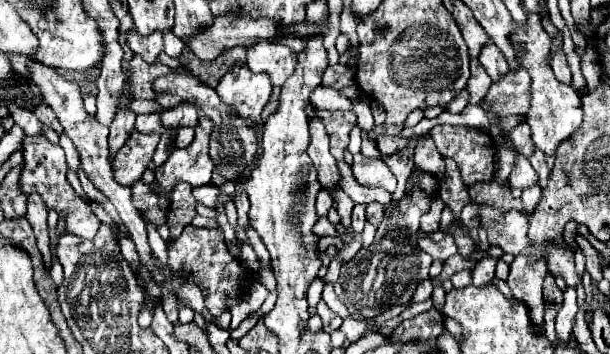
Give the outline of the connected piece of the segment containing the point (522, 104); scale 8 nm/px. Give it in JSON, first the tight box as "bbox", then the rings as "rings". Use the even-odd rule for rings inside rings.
{"bbox":[484,68,530,116],"rings":[[[524,68],[516,72],[510,70],[500,82],[490,86],[484,102],[488,102],[492,112],[496,112],[498,116],[524,116],[530,106],[530,74]]]}

